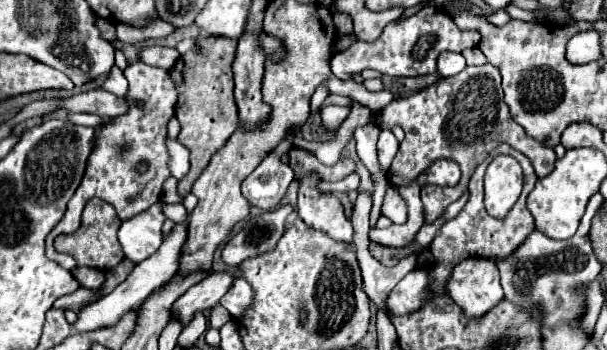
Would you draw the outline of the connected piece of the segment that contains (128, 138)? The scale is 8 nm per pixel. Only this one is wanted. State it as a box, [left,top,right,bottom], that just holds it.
[47,61,176,269]

